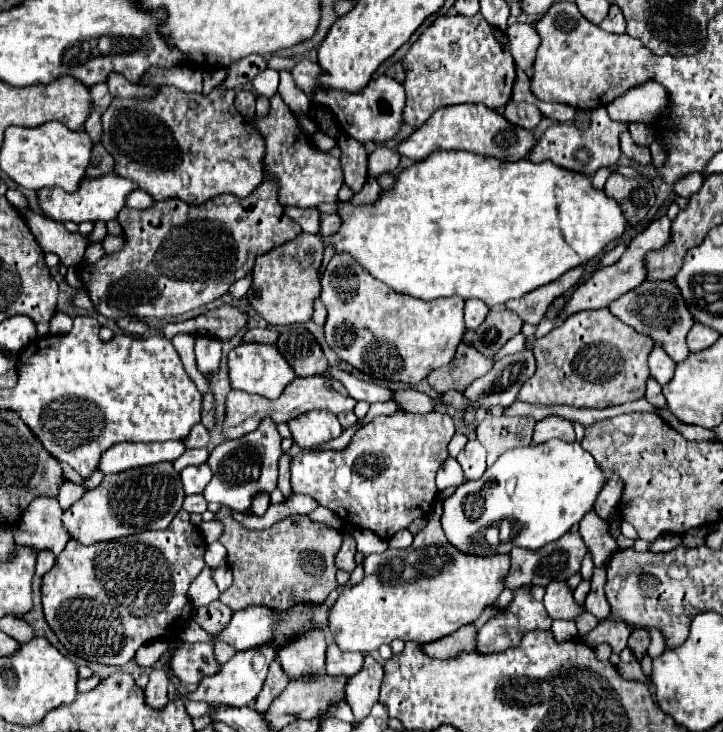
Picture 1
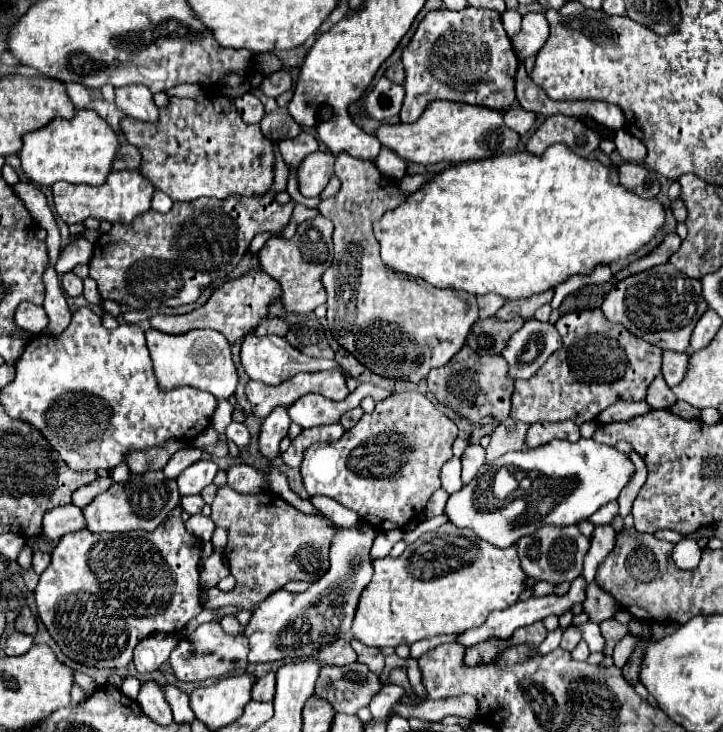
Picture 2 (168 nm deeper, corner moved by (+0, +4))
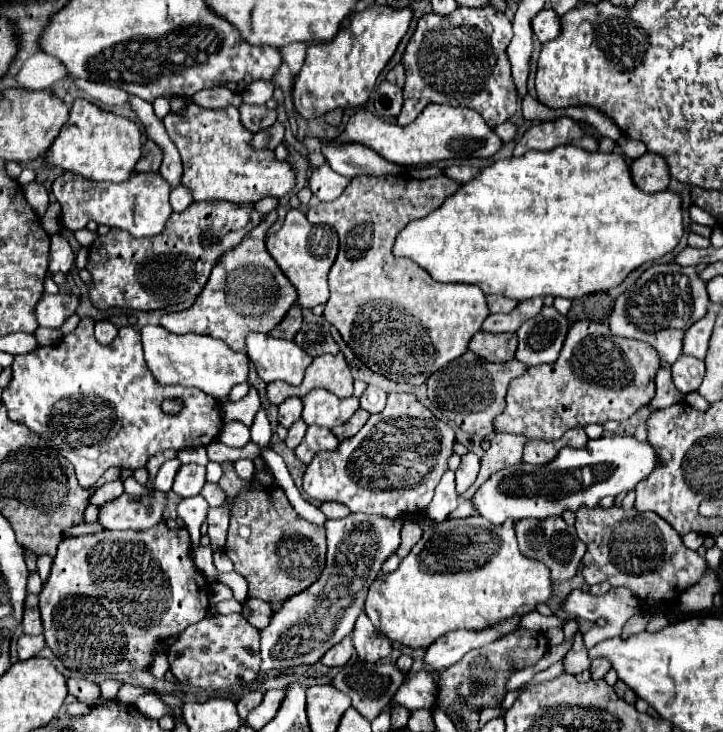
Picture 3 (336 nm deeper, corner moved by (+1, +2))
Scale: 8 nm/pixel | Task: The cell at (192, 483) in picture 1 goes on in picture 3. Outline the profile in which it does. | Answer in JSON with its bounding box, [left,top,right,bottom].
[172,464,206,498]

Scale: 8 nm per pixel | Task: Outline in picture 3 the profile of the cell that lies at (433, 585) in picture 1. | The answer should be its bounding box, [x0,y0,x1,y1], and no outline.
[366,514,554,648]

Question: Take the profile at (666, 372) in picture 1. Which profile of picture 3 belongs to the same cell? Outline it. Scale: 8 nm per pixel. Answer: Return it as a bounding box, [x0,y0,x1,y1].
[670,354,704,394]

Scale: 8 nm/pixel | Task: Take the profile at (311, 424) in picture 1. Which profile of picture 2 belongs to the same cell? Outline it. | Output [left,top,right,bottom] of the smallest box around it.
[287,384,393,430]

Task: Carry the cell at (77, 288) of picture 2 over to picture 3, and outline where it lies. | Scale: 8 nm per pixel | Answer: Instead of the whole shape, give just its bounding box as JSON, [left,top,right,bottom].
[36,294,78,328]

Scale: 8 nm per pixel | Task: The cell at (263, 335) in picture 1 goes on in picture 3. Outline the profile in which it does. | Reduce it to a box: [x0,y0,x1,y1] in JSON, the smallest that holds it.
[270,304,302,340]

